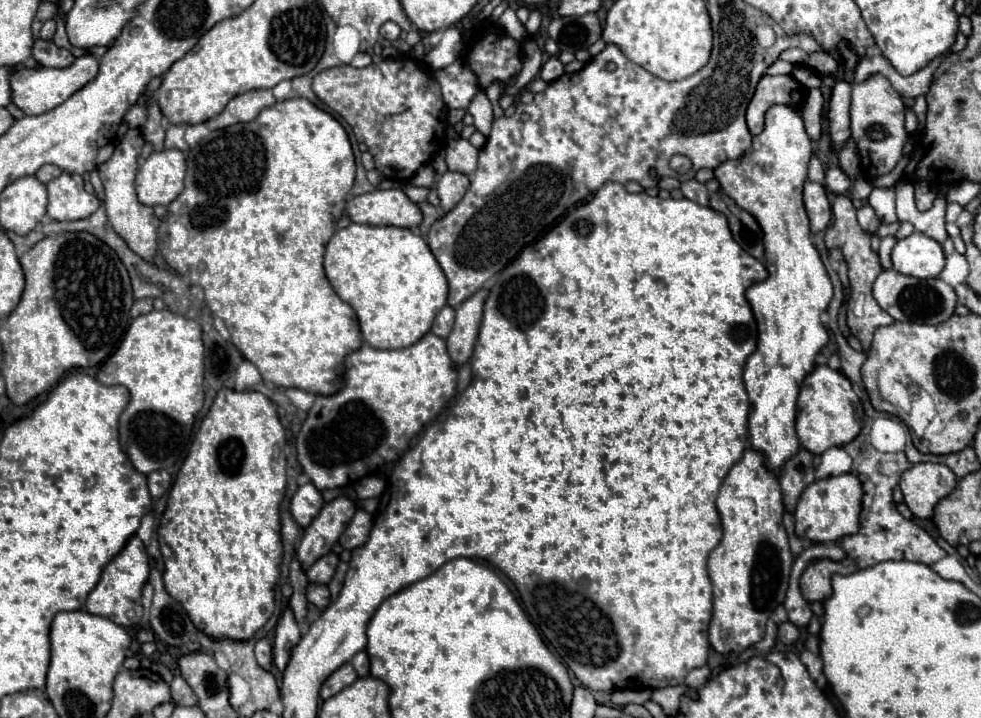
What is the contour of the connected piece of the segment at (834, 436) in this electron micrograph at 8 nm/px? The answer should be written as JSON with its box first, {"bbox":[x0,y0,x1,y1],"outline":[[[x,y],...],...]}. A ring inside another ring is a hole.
{"bbox":[797,366,865,454],"outline":[[[817,366],[805,378],[803,390],[809,392],[799,392],[797,436],[801,446],[805,446],[805,450],[809,450],[811,454],[823,454],[833,446],[849,444],[861,432],[865,422],[865,412],[861,400],[851,388],[849,378],[845,378],[841,372],[835,372],[829,366]]]}

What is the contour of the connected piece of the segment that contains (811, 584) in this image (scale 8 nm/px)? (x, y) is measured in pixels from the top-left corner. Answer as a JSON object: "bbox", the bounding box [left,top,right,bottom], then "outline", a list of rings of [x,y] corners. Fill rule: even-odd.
{"bbox":[801,560,855,602],"outline":[[[817,560],[801,576],[801,592],[807,602],[823,602],[831,596],[831,576],[849,574],[855,566],[845,566],[841,562]]]}

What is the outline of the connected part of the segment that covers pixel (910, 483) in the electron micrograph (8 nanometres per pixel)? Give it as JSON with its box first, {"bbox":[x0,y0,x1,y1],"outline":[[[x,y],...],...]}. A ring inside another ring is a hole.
{"bbox":[899,462,957,518],"outline":[[[925,462],[909,468],[899,482],[905,504],[915,518],[931,518],[933,508],[957,486],[957,476],[945,464]]]}

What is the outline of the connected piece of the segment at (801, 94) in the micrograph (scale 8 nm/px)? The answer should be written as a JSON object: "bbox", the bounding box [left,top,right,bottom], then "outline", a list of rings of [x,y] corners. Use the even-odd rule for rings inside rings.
{"bbox":[747,76,807,136],"outline":[[[763,76],[757,84],[755,96],[749,102],[747,108],[747,126],[753,136],[761,134],[765,126],[765,112],[775,104],[785,104],[791,108],[797,108],[797,112],[803,110],[807,100],[807,88],[799,84],[793,76]],[[799,104],[799,106],[797,106]]]}

